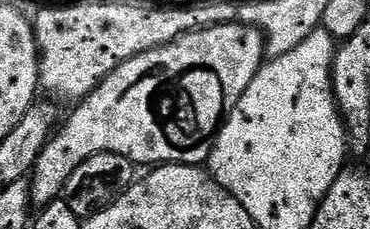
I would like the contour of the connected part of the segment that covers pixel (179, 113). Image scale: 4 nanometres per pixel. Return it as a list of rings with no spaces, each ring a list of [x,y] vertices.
[[[235,21],[201,27],[199,31],[190,31],[172,43],[148,49],[124,61],[93,93],[75,106],[78,108],[71,113],[66,125],[55,130],[47,140],[28,179],[31,204],[41,209],[59,198],[66,190],[68,177],[72,177],[72,173],[76,173],[76,169],[96,153],[116,153],[128,157],[135,165],[183,163],[197,167],[205,164],[214,148],[218,130],[230,116],[236,101],[240,101],[244,89],[252,85],[252,77],[256,77],[266,58],[266,39],[262,32],[247,23]]]

